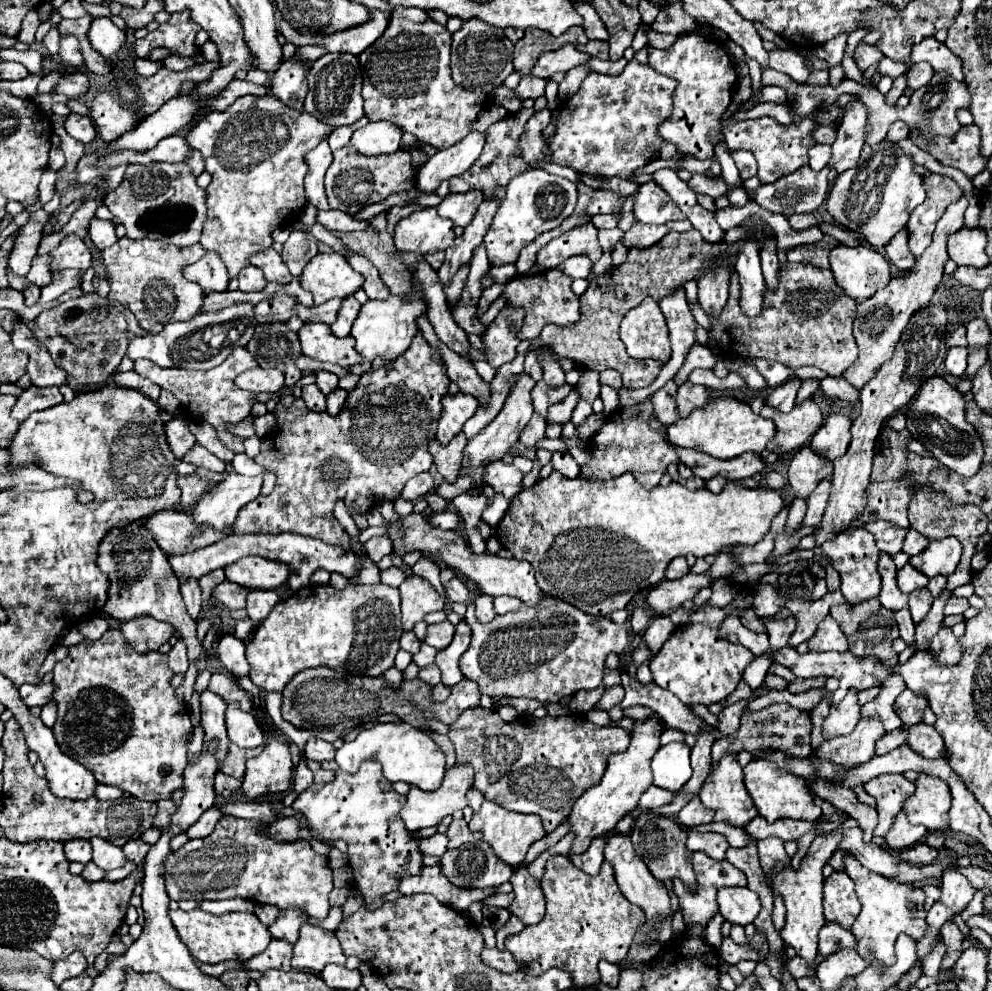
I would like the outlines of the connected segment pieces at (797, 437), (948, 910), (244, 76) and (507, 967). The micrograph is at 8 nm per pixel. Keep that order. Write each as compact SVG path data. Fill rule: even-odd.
M805 400L801 406L795 406L789 414L783 414L779 410L773 410L771 420L775 422L777 434L775 438L767 444L767 450L775 454L789 454L803 444L807 444L817 428L823 424L823 414L815 400Z
M947 850L951 864L945 866L943 872L943 886L941 886L941 900L935 902L931 906L931 910L927 912L927 924L929 924L929 932L927 936L917 944L917 958L923 958L931 952L931 944L937 940L937 934L941 930L941 926L951 920L953 914L959 914L969 900L975 894L975 888L969 884L969 880L965 880L965 876L959 870L959 856L955 854L955 850Z
M249 70L249 72L237 72L235 78L241 78L241 80L247 80L247 82L253 82L253 84L263 84L269 80L269 76L265 76L265 72L261 70Z
M493 948L493 950L483 950L483 954L481 954L481 960L489 966L489 968L495 968L495 970L499 970L499 972L503 972L503 974L513 974L513 972L517 972L519 968L517 968L517 962L515 962L515 958L513 958L513 954L511 952L507 952L507 950L497 950L497 948Z

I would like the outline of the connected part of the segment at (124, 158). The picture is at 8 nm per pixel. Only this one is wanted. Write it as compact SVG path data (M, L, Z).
M169 136L157 144L157 148L149 152L119 152L113 156L107 156L105 168L117 166L121 162L131 162L131 164L149 164L149 162L185 162L189 158L189 144L183 136Z

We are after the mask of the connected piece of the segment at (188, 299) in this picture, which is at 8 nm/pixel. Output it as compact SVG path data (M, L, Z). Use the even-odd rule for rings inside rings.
M121 238L111 248L105 248L101 256L111 284L107 298L127 306L135 314L143 330L159 332L173 320L189 320L203 306L201 286L185 280L183 276L183 268L203 256L201 244L191 248L177 248L161 240Z

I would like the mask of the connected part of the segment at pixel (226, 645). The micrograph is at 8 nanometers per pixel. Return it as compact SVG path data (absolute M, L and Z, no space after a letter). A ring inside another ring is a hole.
M225 634L217 644L217 656L223 662L223 666L237 678L249 676L249 662L245 658L245 642L243 640L239 640L231 634Z

